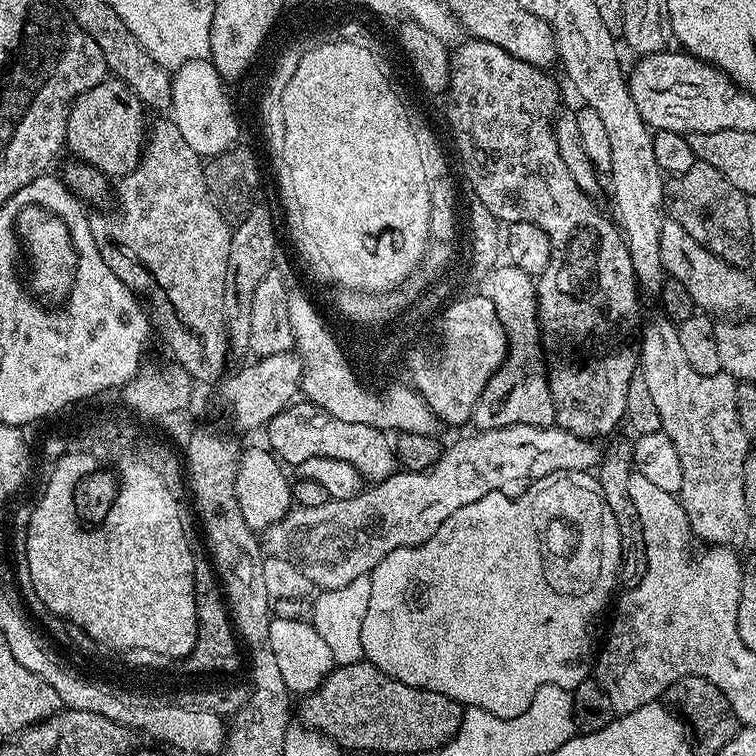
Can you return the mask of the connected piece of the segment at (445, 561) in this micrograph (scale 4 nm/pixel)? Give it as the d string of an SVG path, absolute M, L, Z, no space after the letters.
M566 470L546 474L531 481L525 488L528 489L513 500L507 496L507 491L501 490L486 494L486 498L478 498L478 502L470 502L470 506L462 506L462 510L454 510L454 514L450 514L450 518L446 518L446 522L442 522L442 526L438 526L438 530L434 530L434 534L426 542L412 548L394 550L386 554L382 562L378 562L378 566L370 574L370 602L366 606L366 616L362 619L363 659L378 666L378 670L390 674L390 678L406 682L406 686L418 686L422 690L446 694L446 698L454 698L462 706L481 708L507 720L518 718L518 714L526 711L534 702L534 694L538 694L542 686L553 684L571 690L593 675L594 649L598 644L596 623L604 611L609 611L614 600L612 591L617 591L618 588L618 522L614 522L614 514L602 494L600 481L591 471Z

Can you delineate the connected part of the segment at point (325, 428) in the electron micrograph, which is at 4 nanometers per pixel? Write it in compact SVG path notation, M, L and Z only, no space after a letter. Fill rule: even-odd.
M294 402L269 420L266 425L268 432L267 447L285 465L295 466L306 462L306 458L320 458L322 454L334 454L334 458L348 458L349 462L356 462L354 470L358 470L361 478L368 482L379 482L391 476L397 467L398 461L394 454L366 454L362 452L362 438L366 438L366 430L361 424L358 426L344 426L340 424L328 424L326 420L294 420ZM364 432L364 434L362 434ZM288 463L288 464L287 464Z

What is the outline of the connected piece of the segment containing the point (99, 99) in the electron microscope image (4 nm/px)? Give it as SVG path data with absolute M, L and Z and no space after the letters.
M105 78L98 86L78 96L68 111L66 126L67 151L77 152L92 167L109 178L122 178L138 166L140 153L146 143L146 109L144 103L126 86L115 78Z

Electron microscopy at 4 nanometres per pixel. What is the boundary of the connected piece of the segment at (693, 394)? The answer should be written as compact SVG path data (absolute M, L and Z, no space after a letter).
M667 318L659 319L643 325L642 339L638 344L638 368L646 378L654 403L658 405L658 414L662 414L662 430L670 442L674 442L678 462L682 462L682 490L678 494L680 505L686 510L691 533L697 541L705 540L703 543L708 546L737 546L747 538L750 523L746 498L742 498L742 466L750 455L750 439L743 432L736 409L738 381L723 370L713 376L698 374L698 370L686 362L682 342L678 342L677 325Z

